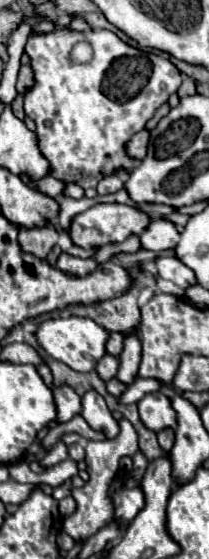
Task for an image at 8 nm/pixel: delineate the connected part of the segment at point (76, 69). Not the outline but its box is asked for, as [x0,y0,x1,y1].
[25,25,181,189]

